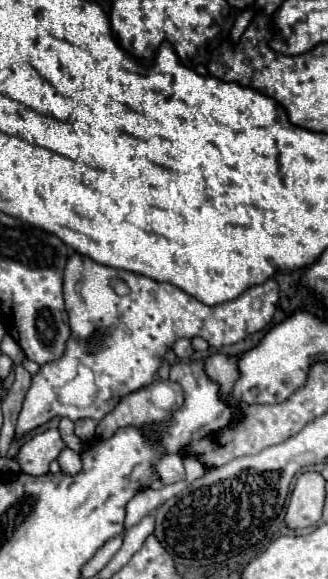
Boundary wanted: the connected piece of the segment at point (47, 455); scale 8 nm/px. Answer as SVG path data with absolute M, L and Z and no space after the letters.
M57 428L33 436L19 450L17 462L21 464L21 472L31 476L43 476L45 472L49 472L49 464L57 460L65 448L67 444L63 442Z

